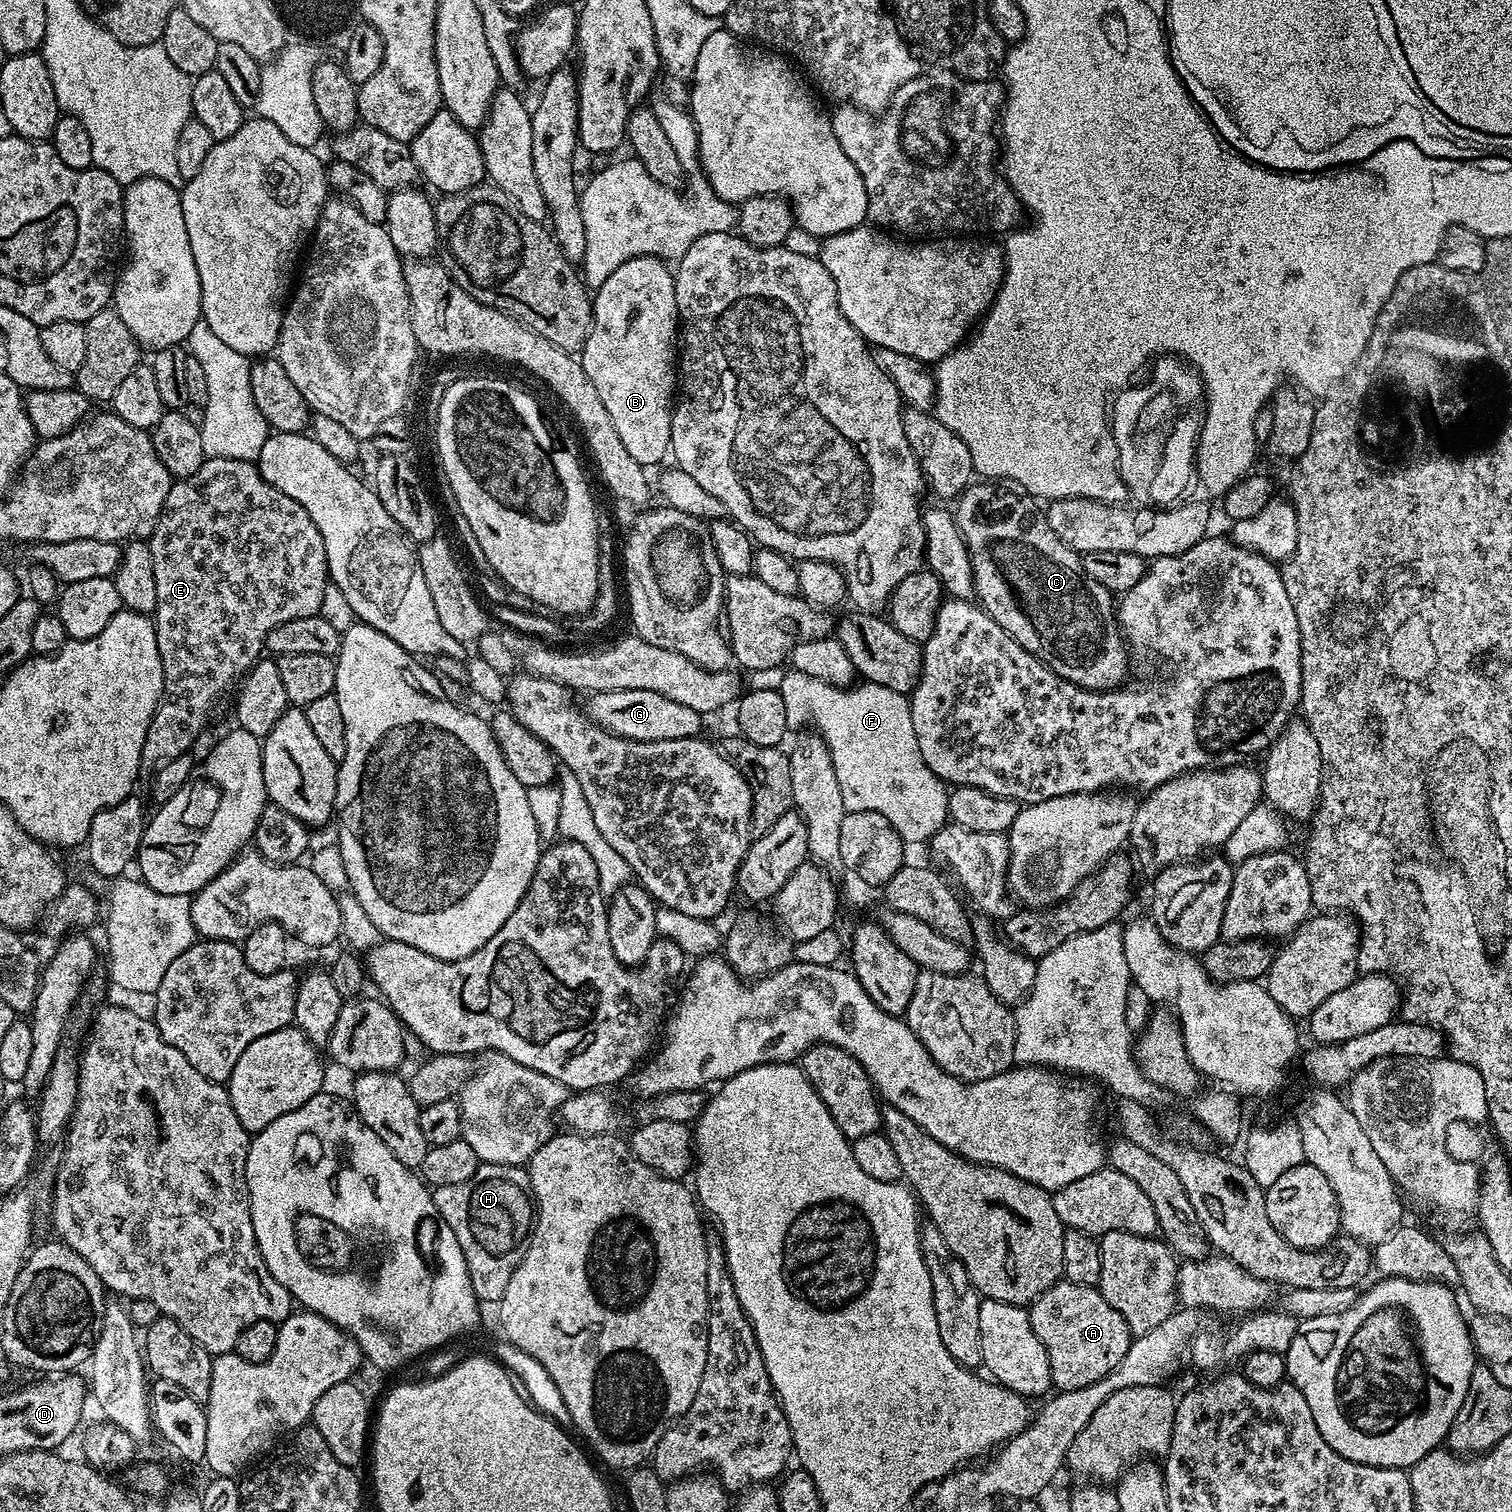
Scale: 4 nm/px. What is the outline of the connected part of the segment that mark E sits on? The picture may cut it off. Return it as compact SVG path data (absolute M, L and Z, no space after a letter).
M210 456L194 474L177 479L172 485L170 494L166 494L162 514L154 526L148 545L154 558L154 586L158 586L154 623L158 638L158 654L162 658L164 689L162 698L158 702L158 710L150 722L150 730L146 730L146 742L142 742L140 767L145 773L155 774L162 766L166 766L166 762L178 758L178 754L186 754L195 749L196 739L203 734L212 707L219 702L220 695L228 687L231 689L244 673L261 659L265 651L264 643L270 630L274 630L274 626L282 626L282 622L294 622L294 618L310 618L320 615L322 596L326 594L326 586L330 583L330 577L326 562L326 546L322 542L322 534L318 534L318 526L314 526L314 518L310 518L310 514L306 514L306 510L302 510L302 506L298 506L294 498L282 494L282 490L265 482L259 467L251 460Z

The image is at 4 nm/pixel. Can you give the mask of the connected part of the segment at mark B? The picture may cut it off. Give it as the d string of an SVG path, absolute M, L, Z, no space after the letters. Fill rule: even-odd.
M635 256L622 262L622 266L618 266L618 270L614 270L614 274L610 274L610 278L606 278L606 282L602 282L602 286L595 289L592 301L592 329L578 359L580 365L586 370L586 378L594 382L594 390L598 390L598 395L606 406L606 414L610 414L610 422L614 422L614 430L618 430L618 438L622 438L622 446L626 446L626 450L634 457L634 462L651 466L658 463L663 456L667 457L672 442L670 430L672 429L674 393L678 388L678 317L676 315L676 278L673 269L665 261L658 256Z

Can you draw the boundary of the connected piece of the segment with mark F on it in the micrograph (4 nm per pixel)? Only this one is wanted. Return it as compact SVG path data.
M793 668L788 672L780 684L778 683L778 690L786 705L788 725L796 728L806 723L808 716L816 723L815 731L823 736L830 750L834 770L838 774L838 786L842 786L845 813L873 811L882 814L908 846L930 841L940 828L949 823L949 789L944 781L933 774L930 766L922 762L922 754L918 750L918 738L914 734L909 697L903 692L886 690L886 686L877 684L860 682L855 686L839 688Z

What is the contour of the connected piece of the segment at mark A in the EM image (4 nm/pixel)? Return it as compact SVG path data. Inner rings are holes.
M1061 1279L1059 1284L1050 1286L1039 1298L1033 1300L1028 1308L1030 1326L1034 1326L1034 1334L1038 1334L1038 1342L1046 1346L1046 1358L1050 1358L1050 1374L1053 1385L1059 1391L1076 1391L1090 1386L1099 1379L1106 1378L1125 1357L1127 1348L1134 1339L1131 1330L1126 1326L1126 1318L1102 1298L1099 1287L1078 1286Z

